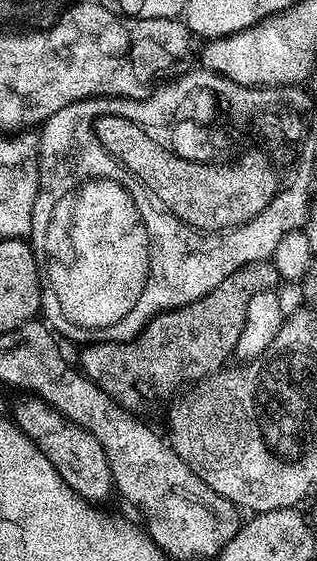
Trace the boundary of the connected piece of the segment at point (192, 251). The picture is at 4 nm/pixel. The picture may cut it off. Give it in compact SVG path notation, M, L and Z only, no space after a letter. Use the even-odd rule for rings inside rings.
M93 105L64 107L63 109L59 109L59 113L55 113L50 119L45 120L39 131L40 152L37 167L41 177L41 187L44 191L47 191L47 193L45 193L43 197L37 197L34 205L34 213L47 211L47 205L53 205L53 201L63 195L63 189L71 185L73 177L77 177L77 195L65 199L65 201L59 205L59 209L57 209L57 213L55 213L55 219L33 219L32 234L34 236L37 235L35 247L39 252L39 267L41 272L40 314L43 316L44 322L48 324L62 340L70 339L71 342L77 343L76 345L128 341L136 337L136 335L141 332L142 327L144 327L154 315L160 315L163 311L172 311L175 307L187 307L192 305L196 299L201 299L203 296L212 293L225 279L225 271L221 271L221 267L217 267L217 263L209 263L209 251L214 252L214 246L212 245L210 236L193 230L183 221L177 219L172 212L166 211L158 206L153 196L146 190L144 184L138 182L129 171L109 155L107 149L103 147L99 141L99 137L96 135L95 125L98 116L98 108L96 106L93 108ZM129 291L137 291L137 295L133 295L133 300L129 300Z

